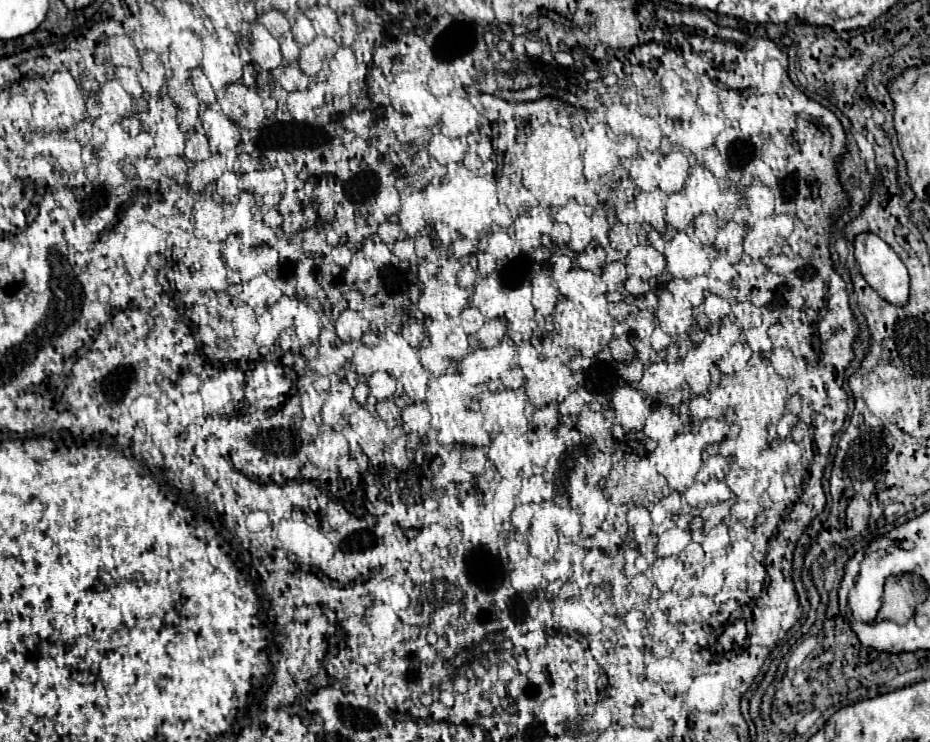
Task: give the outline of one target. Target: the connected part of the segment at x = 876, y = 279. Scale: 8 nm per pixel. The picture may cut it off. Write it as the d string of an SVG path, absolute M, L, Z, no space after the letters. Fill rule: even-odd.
M862 233L860 237L856 237L854 251L856 251L856 261L860 265L860 271L864 279L868 281L868 285L888 303L896 307L904 307L910 295L910 275L908 275L904 261L896 255L896 251L874 233Z

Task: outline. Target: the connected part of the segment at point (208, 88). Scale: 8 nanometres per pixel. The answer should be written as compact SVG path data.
M193 83L197 97L205 104L212 104L217 101L217 93L212 83Z

